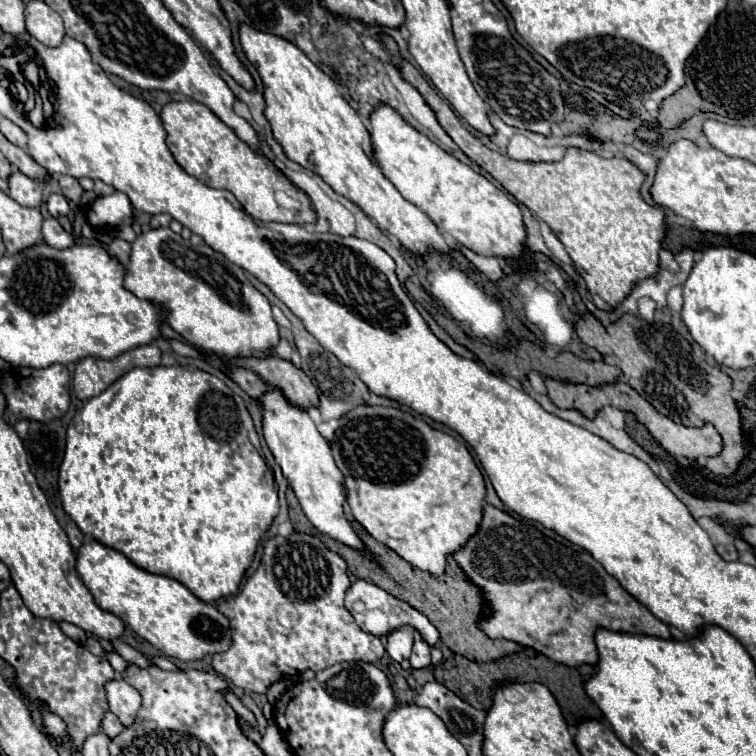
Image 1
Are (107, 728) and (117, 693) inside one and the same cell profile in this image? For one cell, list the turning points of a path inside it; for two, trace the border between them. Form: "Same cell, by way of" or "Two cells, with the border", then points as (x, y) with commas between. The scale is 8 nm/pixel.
Two cells, with the border (109, 711), (118, 717), (118, 720), (120, 720), (120, 722), (125, 726), (125, 728)

